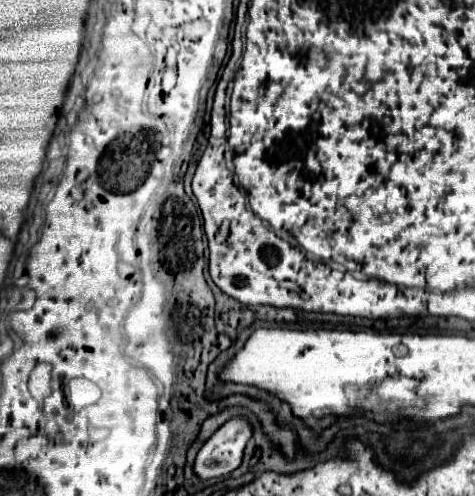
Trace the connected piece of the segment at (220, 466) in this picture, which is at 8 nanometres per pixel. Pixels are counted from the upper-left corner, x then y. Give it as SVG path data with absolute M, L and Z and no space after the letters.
M245 416L227 420L195 458L195 474L203 480L219 478L233 472L243 458L243 450L253 436L253 428Z

